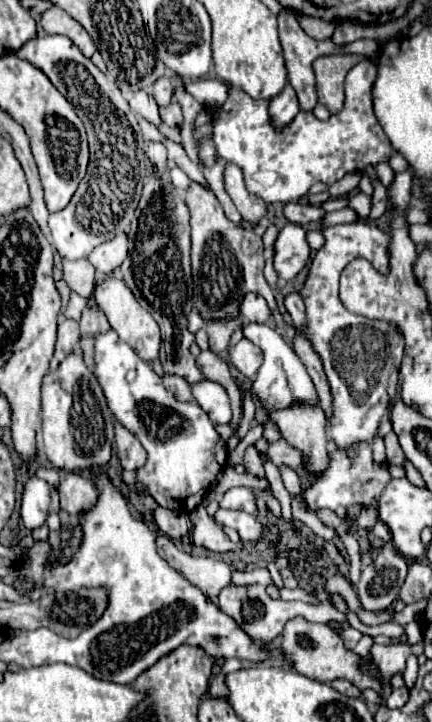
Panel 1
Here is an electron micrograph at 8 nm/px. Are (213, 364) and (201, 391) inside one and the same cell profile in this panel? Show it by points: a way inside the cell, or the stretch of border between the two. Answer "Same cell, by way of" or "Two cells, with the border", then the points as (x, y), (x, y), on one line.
Two cells, with the border (204, 377), (207, 380), (212, 380), (214, 383), (221, 384), (227, 391), (232, 408), (231, 423)

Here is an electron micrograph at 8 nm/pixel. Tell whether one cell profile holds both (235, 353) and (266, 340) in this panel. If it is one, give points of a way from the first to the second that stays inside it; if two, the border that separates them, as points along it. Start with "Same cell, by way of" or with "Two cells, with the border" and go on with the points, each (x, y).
Two cells, with the border (244, 337), (261, 348), (263, 355), (258, 374), (251, 381)

